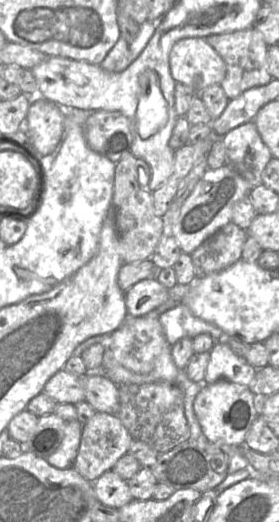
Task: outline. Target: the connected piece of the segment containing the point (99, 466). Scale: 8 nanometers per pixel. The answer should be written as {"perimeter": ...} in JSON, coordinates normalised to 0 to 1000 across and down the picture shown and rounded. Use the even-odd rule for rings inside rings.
{"perimeter":[[[344,789],[294,820],[283,864],[258,897],[297,916],[333,923],[380,902],[398,900],[416,885],[459,868],[477,843],[419,795]]]}

